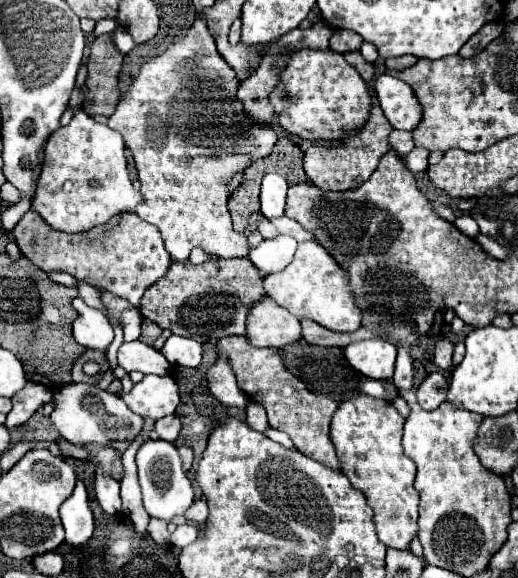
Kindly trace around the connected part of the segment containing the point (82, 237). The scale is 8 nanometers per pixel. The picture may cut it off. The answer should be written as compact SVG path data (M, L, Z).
M28 210L16 224L12 234L22 254L30 258L30 262L34 262L40 270L68 272L94 288L126 298L134 306L140 304L144 290L160 280L172 264L172 258L160 238L160 230L154 224L142 220L136 212L116 214L114 218L110 218L110 222L98 228L68 234L54 230L50 224L42 222L42 216L38 212Z

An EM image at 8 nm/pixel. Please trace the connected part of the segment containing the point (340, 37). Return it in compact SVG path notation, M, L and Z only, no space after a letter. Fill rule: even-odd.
M336 30L330 38L330 50L334 52L350 52L350 50L360 50L362 46L361 36L356 32L348 32L348 30Z

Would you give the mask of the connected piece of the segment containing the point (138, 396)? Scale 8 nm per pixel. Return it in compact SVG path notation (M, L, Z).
M146 374L134 384L132 392L122 396L122 400L140 416L150 416L154 420L174 414L178 406L178 386L170 376Z

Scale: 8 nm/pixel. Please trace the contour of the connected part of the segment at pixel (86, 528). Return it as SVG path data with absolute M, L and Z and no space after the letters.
M82 480L76 482L72 496L60 506L60 518L66 530L66 544L82 546L94 534L94 518L88 508L88 494Z

